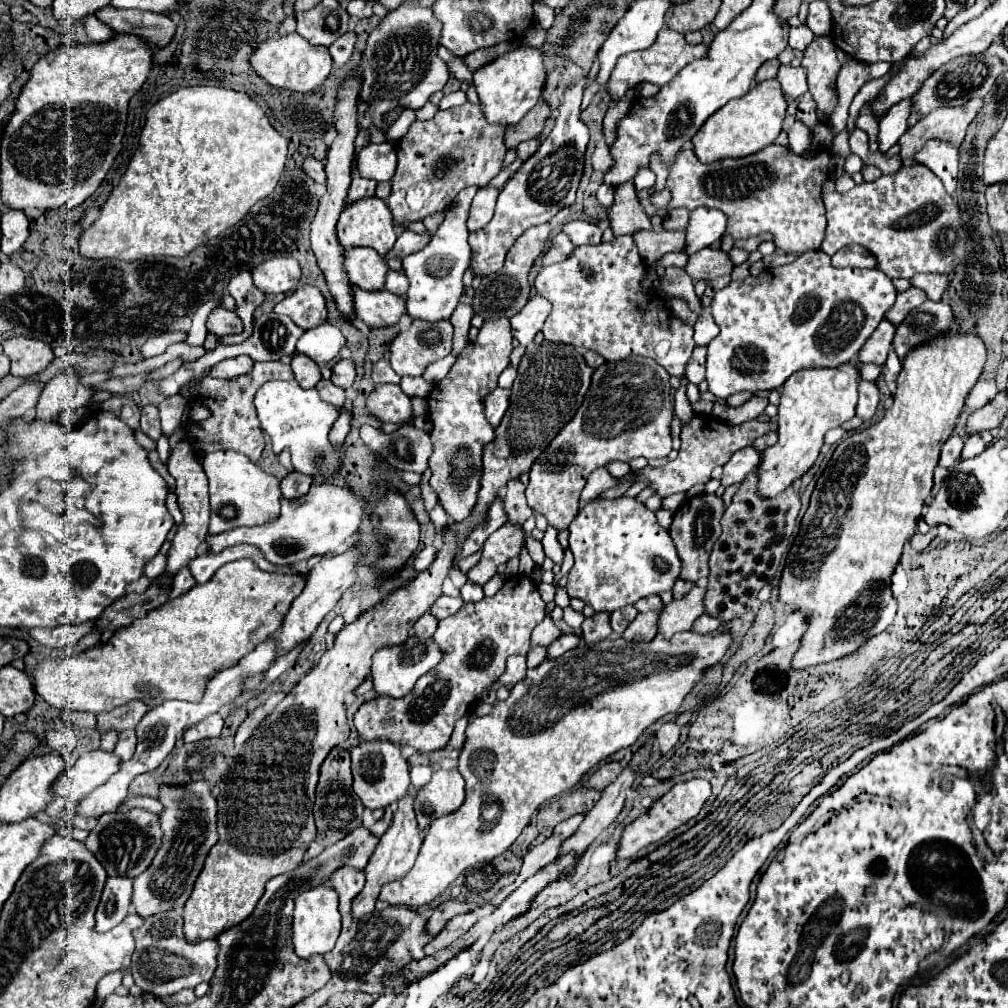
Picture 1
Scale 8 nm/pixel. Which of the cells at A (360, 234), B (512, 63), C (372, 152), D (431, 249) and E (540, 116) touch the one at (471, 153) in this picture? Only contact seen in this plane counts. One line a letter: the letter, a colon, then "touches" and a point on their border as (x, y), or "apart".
A: touches (391, 214)
B: touches (487, 119)
C: touches (396, 162)
D: touches (460, 191)
E: touches (503, 138)

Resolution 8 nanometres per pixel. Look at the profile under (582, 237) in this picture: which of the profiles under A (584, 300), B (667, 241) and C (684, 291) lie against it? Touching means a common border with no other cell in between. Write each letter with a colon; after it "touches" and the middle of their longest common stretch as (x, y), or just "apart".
A: touches (588, 244)
B: apart
C: apart

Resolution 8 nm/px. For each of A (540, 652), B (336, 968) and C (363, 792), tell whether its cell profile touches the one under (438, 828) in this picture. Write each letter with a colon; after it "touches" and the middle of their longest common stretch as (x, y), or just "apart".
A: touches (538, 664)
B: touches (400, 906)
C: apart

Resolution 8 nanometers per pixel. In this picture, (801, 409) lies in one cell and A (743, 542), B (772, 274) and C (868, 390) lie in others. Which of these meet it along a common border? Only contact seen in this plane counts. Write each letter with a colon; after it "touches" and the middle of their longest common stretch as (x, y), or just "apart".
A: touches (767, 497)
B: touches (818, 367)
C: touches (857, 397)

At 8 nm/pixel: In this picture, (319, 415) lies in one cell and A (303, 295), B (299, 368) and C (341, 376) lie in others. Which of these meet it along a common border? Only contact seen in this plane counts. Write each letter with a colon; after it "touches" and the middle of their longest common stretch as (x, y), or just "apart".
A: apart
B: touches (301, 385)
C: apart

